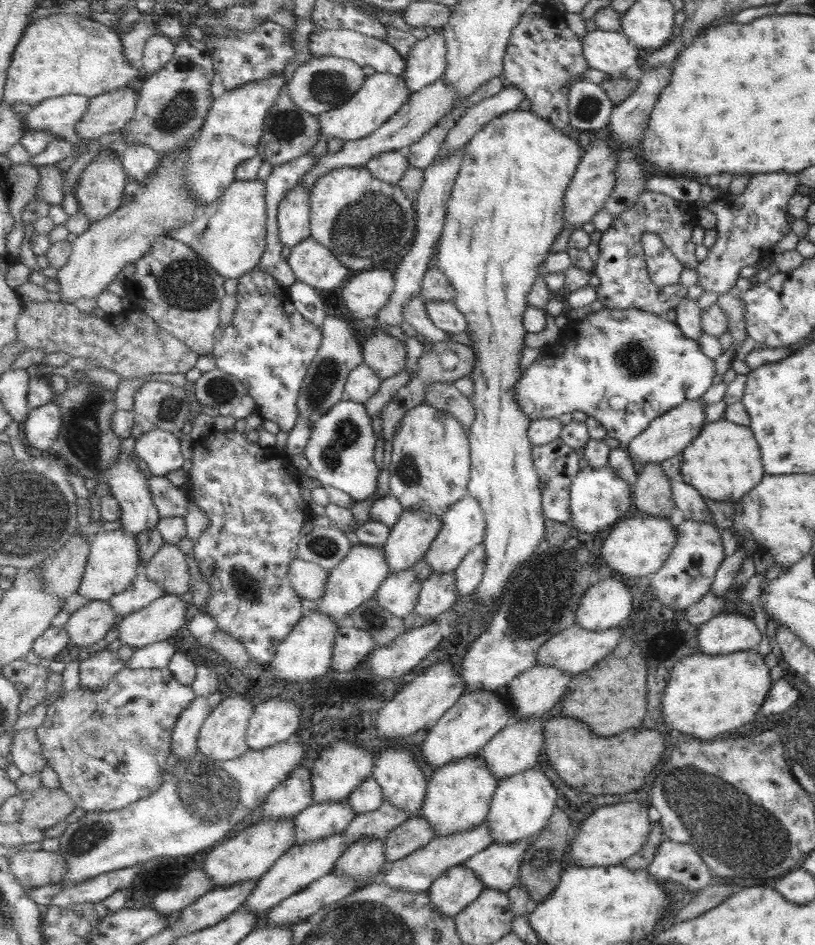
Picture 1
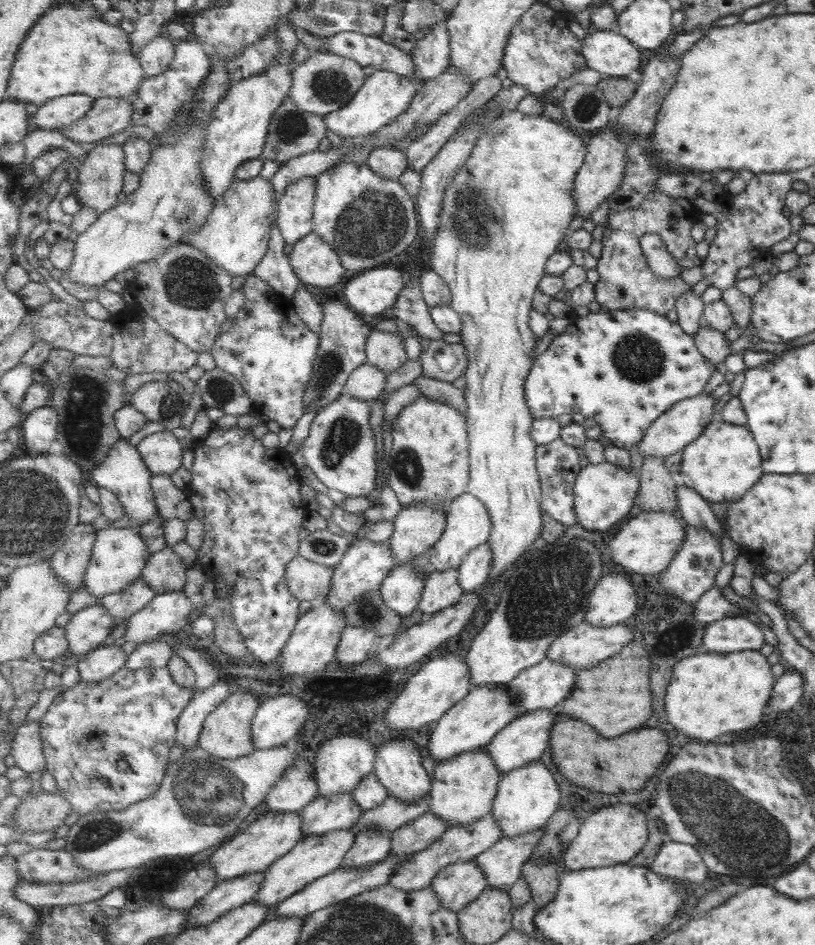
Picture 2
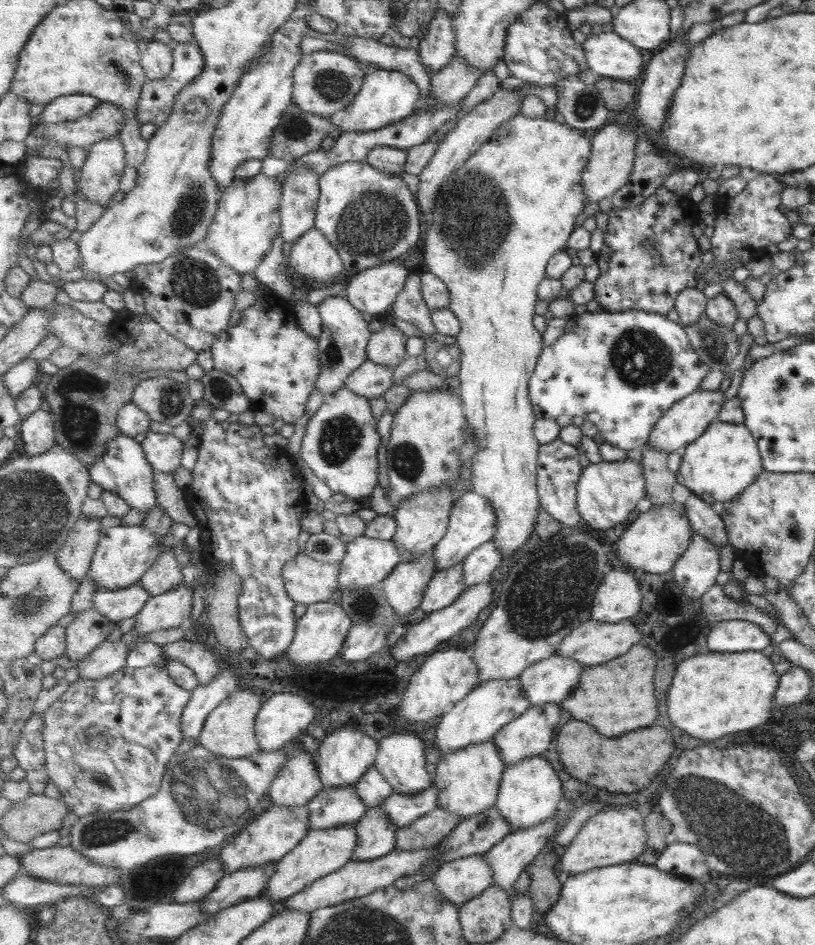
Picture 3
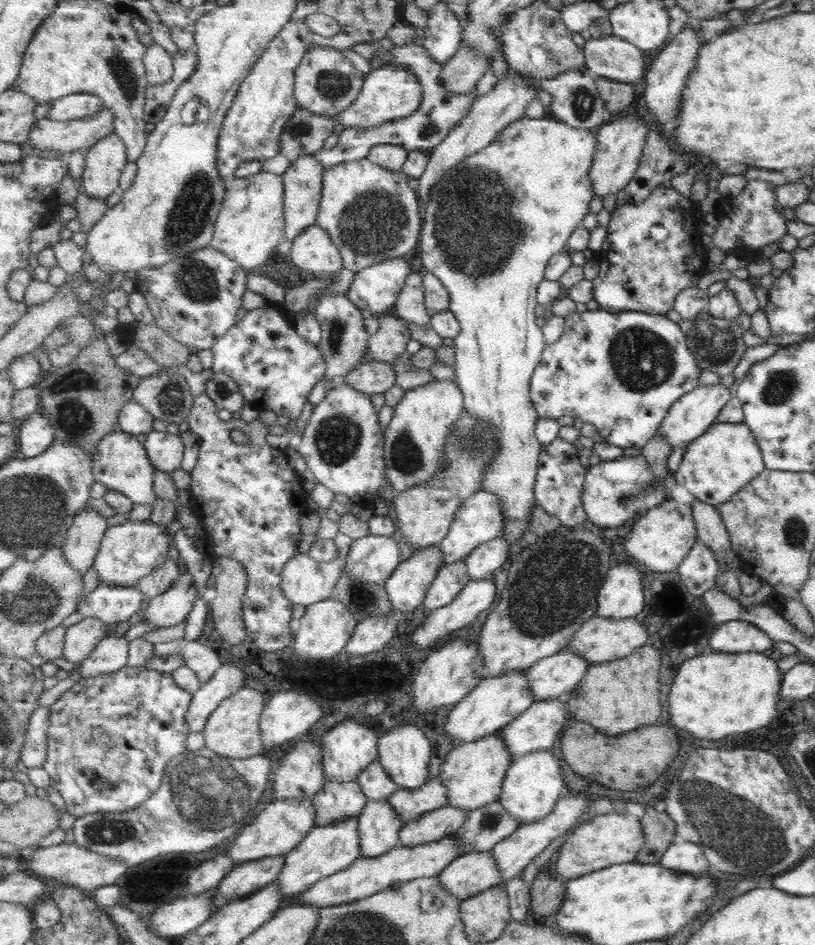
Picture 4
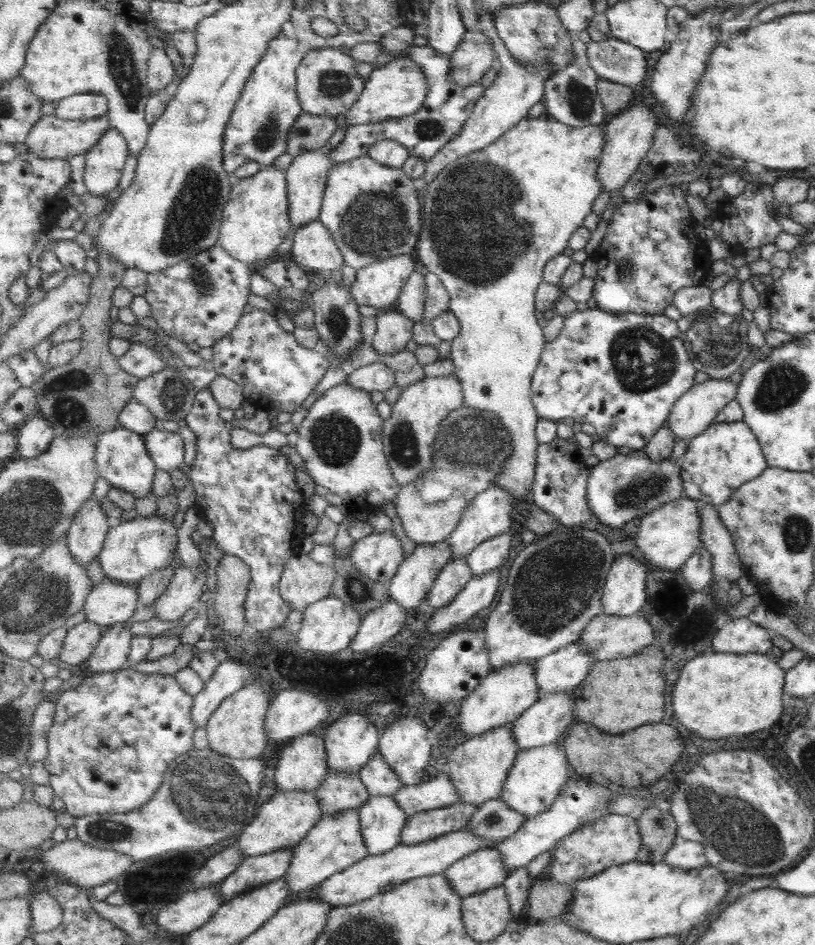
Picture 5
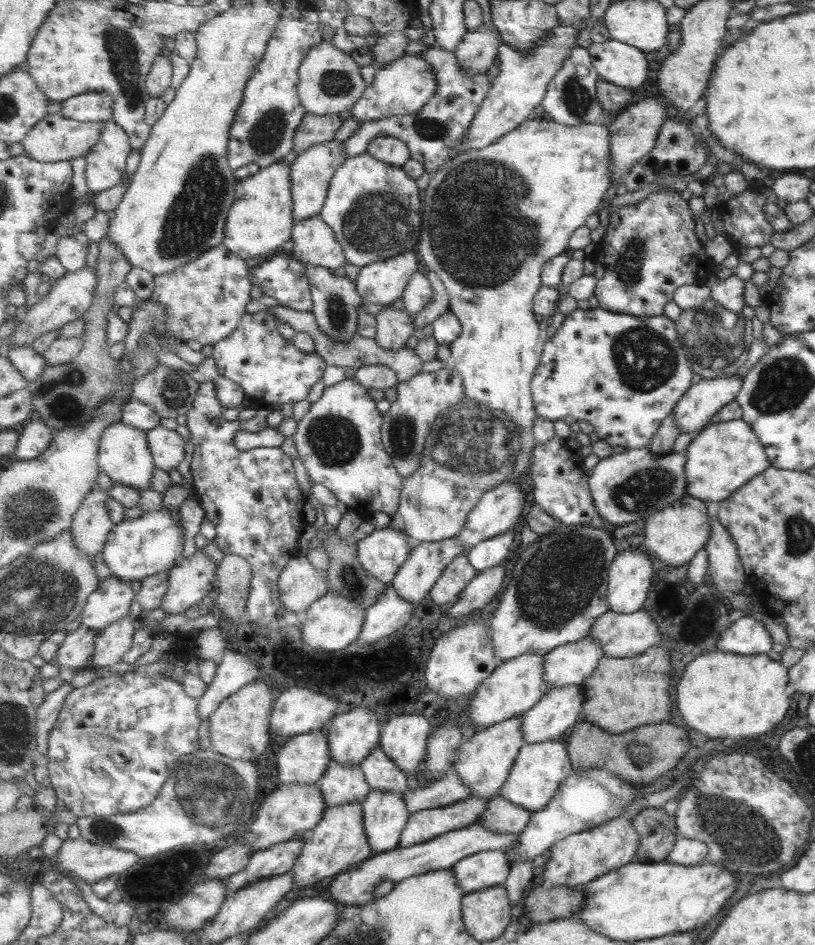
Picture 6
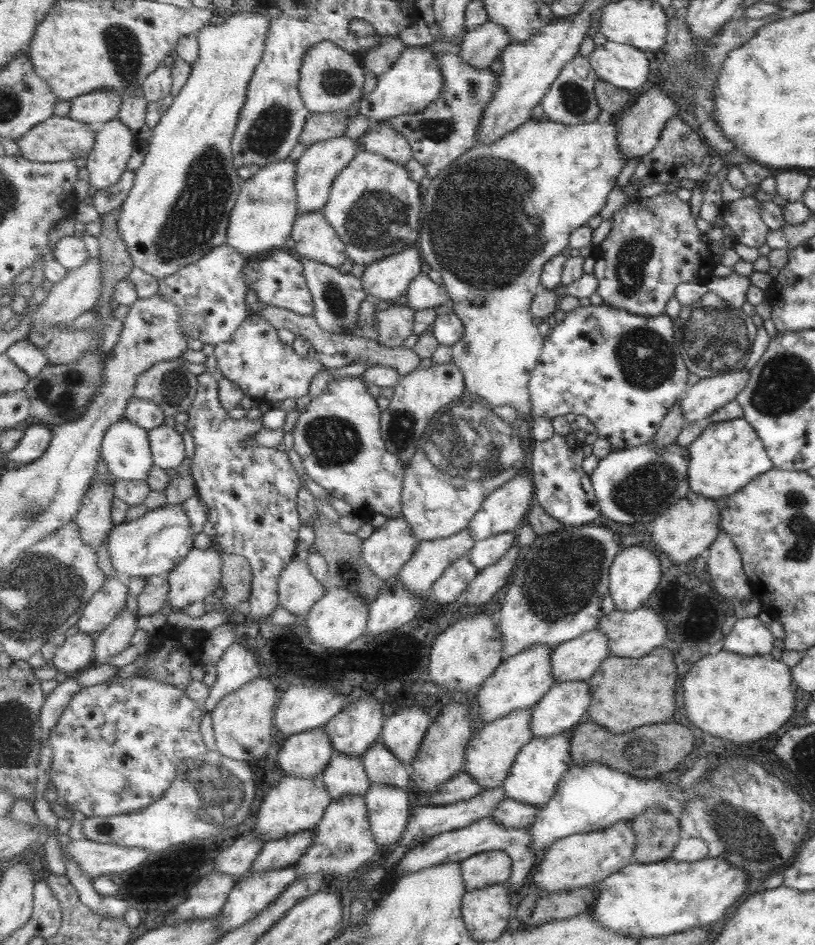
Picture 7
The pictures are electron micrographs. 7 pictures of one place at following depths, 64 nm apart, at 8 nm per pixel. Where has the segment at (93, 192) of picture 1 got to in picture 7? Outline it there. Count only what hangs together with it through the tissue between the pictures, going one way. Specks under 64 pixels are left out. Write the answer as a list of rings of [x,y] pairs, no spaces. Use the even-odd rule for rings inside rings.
[[[120,118],[99,126],[96,146],[86,158],[91,186],[100,192],[117,184],[127,171],[136,145],[137,136]]]

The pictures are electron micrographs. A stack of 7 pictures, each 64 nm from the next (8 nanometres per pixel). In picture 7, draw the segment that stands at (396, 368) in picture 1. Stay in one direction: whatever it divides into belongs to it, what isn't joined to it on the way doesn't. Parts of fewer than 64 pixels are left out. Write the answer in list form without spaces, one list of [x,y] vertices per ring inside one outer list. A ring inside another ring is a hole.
[[[404,300],[391,304],[382,311],[378,311],[378,341],[386,347],[396,349],[414,333],[414,318],[416,310],[407,305]]]

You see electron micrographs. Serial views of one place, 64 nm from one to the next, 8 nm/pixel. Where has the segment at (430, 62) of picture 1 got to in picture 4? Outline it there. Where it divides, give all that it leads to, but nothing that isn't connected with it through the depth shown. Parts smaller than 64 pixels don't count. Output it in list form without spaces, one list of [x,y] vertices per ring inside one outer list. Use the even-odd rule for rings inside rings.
[[[439,1],[428,12],[427,26],[423,41],[425,50],[439,64],[448,64],[461,49],[462,22],[445,1]]]

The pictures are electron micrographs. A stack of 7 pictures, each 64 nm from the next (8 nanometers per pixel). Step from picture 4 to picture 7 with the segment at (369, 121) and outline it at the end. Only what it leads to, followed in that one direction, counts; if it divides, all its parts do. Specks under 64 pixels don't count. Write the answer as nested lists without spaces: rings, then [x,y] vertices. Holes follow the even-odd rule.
[[[407,47],[401,58],[383,76],[379,76],[377,86],[359,101],[357,113],[371,121],[391,120],[401,115],[415,115],[425,111],[431,103],[443,94],[446,87],[445,75],[441,70],[437,53],[420,47]]]

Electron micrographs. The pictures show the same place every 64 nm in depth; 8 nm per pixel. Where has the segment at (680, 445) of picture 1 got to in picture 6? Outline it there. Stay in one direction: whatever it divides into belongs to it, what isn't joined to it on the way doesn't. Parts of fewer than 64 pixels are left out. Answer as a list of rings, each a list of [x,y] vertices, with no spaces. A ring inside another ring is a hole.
[[[735,374],[719,378],[704,378],[692,384],[673,412],[681,433],[697,434],[707,426],[711,416],[719,408],[736,399],[737,392],[741,388],[742,377],[739,378]]]

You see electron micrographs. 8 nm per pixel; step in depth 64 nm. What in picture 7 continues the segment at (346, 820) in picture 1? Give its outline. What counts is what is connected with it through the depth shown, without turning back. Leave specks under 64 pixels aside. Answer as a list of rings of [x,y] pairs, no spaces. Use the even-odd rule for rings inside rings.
[[[339,751],[332,756],[321,779],[333,799],[347,795],[365,796],[372,783],[362,758],[347,756]]]

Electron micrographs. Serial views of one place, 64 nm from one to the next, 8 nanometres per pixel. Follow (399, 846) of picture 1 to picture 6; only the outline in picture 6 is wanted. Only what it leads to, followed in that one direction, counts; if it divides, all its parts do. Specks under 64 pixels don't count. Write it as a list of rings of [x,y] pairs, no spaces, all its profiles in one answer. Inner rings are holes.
[[[469,797],[446,807],[428,808],[410,815],[400,846],[407,847],[477,823],[489,808],[489,799]]]

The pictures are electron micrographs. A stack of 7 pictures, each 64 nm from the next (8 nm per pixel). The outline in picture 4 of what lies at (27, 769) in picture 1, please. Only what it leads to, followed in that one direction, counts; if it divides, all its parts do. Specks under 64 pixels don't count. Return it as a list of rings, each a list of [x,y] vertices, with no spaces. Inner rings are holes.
[[[39,705],[27,727],[26,741],[22,750],[23,764],[27,768],[43,768],[48,759],[48,730],[50,727],[50,707]]]

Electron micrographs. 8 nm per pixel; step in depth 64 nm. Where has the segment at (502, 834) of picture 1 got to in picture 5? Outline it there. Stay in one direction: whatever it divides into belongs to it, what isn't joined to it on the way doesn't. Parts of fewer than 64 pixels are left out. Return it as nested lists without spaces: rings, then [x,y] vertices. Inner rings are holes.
[[[560,743],[520,749],[500,798],[528,819],[547,812],[553,806],[571,775],[571,764]]]

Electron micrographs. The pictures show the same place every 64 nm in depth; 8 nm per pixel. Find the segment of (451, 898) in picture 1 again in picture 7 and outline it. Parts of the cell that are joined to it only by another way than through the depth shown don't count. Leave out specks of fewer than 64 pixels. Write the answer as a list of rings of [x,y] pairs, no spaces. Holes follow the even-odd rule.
[[[487,851],[461,862],[461,876],[467,890],[501,885],[512,879],[512,857],[503,851]]]

